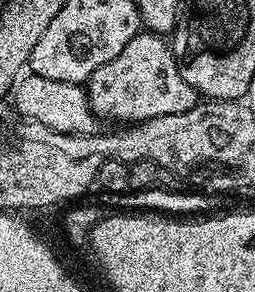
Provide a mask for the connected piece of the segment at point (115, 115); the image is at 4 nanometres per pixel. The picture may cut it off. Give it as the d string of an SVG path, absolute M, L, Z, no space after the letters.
M141 31L134 35L134 39L130 39L130 43L126 43L126 47L122 47L122 55L118 55L114 59L110 59L110 63L102 63L102 67L98 67L98 71L94 71L94 75L90 75L86 82L88 90L88 102L90 107L96 112L97 117L112 121L120 121L116 123L135 123L138 121L149 121L152 117L158 115L178 115L178 111L190 111L190 107L198 104L198 94L194 87L190 87L190 83L186 83L186 79L182 79L182 71L178 71L178 63L176 57L172 54L171 44L161 34L151 31Z

